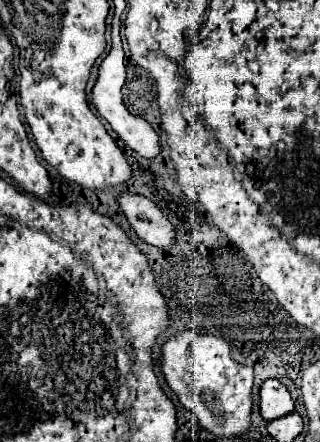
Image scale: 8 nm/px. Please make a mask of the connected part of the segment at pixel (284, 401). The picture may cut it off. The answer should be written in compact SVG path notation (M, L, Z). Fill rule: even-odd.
M266 380L260 390L260 414L266 422L284 418L294 410L294 400L290 398L290 392L282 388L278 380Z

